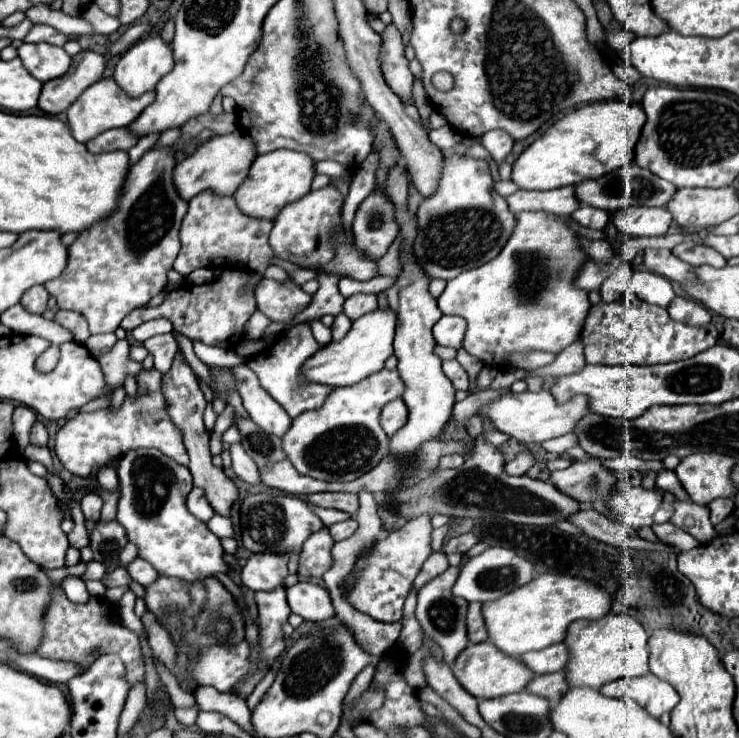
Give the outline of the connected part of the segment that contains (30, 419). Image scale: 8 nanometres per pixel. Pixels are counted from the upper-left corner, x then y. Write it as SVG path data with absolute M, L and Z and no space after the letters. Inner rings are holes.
M16 406L14 418L12 418L12 424L14 424L14 442L16 442L18 450L22 450L22 452L30 444L30 430L32 430L34 422L36 422L36 414L30 408Z

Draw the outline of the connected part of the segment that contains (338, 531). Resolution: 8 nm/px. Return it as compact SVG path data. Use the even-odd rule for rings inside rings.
M350 518L350 520L344 520L344 522L338 522L338 524L334 524L332 528L330 528L330 536L338 542L338 540L346 540L346 538L350 538L354 532L356 532L356 528L358 528L358 522L354 520L354 518Z

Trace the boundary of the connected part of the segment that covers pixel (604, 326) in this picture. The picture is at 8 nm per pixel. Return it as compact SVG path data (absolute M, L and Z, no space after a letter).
M632 298L628 302L600 302L592 306L582 328L582 342L588 364L666 364L708 350L718 342L718 330L714 326L684 326L670 320L664 308Z

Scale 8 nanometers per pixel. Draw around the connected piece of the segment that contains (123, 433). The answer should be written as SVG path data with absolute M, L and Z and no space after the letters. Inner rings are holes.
M142 370L138 376L138 396L134 400L126 398L122 408L116 412L98 410L98 412L80 412L70 418L56 436L56 456L64 464L64 468L80 478L92 476L92 466L104 466L110 460L126 454L132 446L152 446L162 454L172 458L174 462L188 466L188 454L184 450L180 430L172 426L164 410L164 398L160 394L160 372L158 370ZM148 390L148 394L144 394Z

